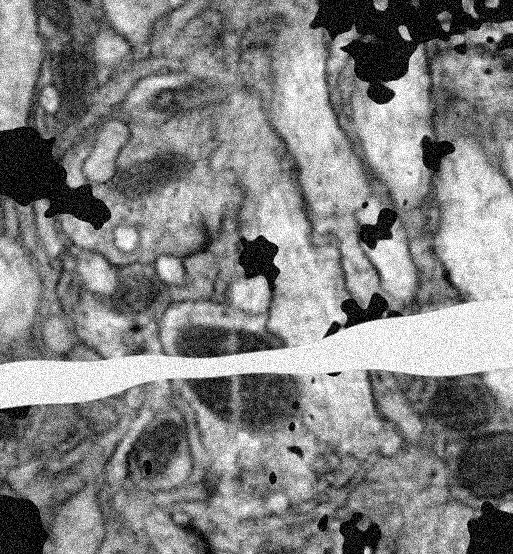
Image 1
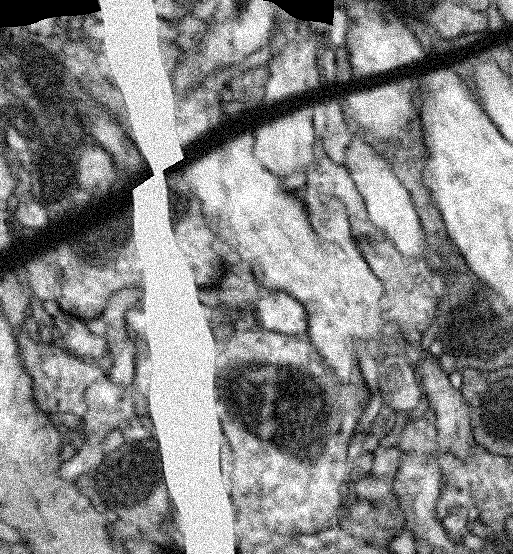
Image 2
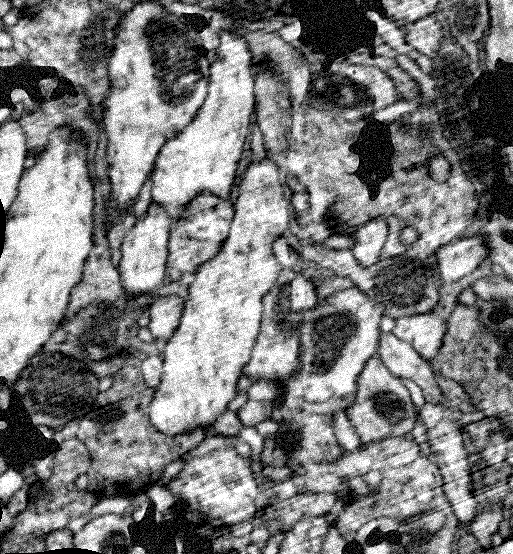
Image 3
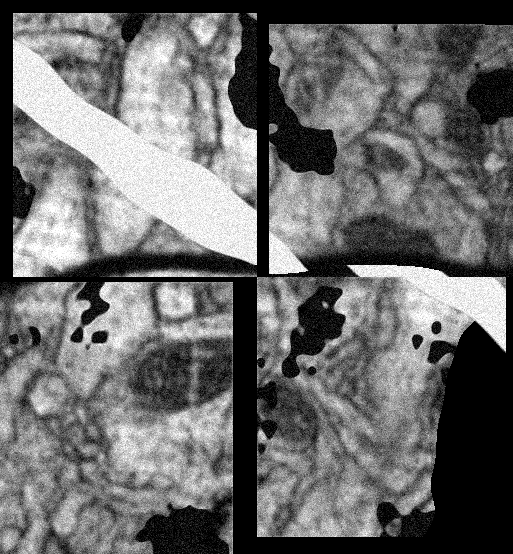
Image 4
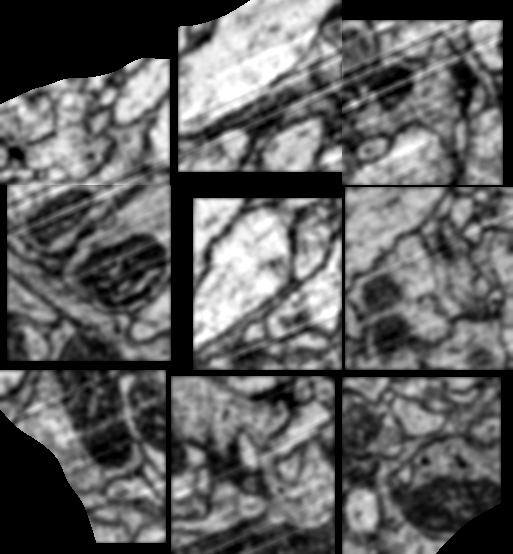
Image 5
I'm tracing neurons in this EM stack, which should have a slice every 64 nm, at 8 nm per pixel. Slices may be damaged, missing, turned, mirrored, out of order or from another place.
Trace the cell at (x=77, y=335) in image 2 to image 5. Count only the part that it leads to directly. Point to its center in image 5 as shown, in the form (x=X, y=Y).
(x=362, y=513)

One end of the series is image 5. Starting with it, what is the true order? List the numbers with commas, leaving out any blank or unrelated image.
5, 3, 1, 4, 2

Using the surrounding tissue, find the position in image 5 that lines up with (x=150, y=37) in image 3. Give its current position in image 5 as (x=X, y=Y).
(x=83, y=266)

